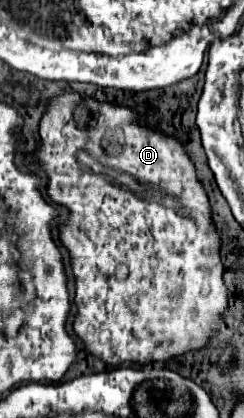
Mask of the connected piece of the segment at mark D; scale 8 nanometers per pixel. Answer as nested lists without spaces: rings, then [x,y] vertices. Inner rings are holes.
[[[66,93],[66,95],[58,97],[58,101],[54,101],[54,105],[50,105],[50,109],[46,109],[46,117],[42,117],[42,121],[40,121],[42,147],[38,151],[38,159],[42,161],[44,169],[48,171],[48,179],[50,179],[48,195],[52,197],[52,201],[56,205],[62,205],[70,211],[68,223],[60,227],[60,239],[70,251],[72,271],[76,277],[74,303],[78,307],[78,319],[74,321],[74,331],[84,341],[86,349],[92,355],[106,361],[108,365],[118,365],[124,361],[146,365],[152,361],[166,361],[166,359],[170,359],[174,355],[182,355],[190,349],[200,349],[206,345],[210,333],[220,327],[220,315],[228,305],[228,293],[226,293],[226,285],[222,281],[222,263],[220,263],[220,255],[218,255],[220,241],[218,241],[218,233],[214,231],[214,225],[210,221],[208,197],[206,197],[204,187],[196,179],[194,163],[190,161],[184,147],[176,139],[164,137],[156,131],[148,131],[148,129],[140,127],[136,123],[136,119],[138,119],[138,115],[130,113],[130,109],[114,107],[108,103],[98,103],[98,101],[94,101],[90,97],[82,97],[78,93]],[[118,265],[128,267],[128,275],[124,279],[116,277]]]

